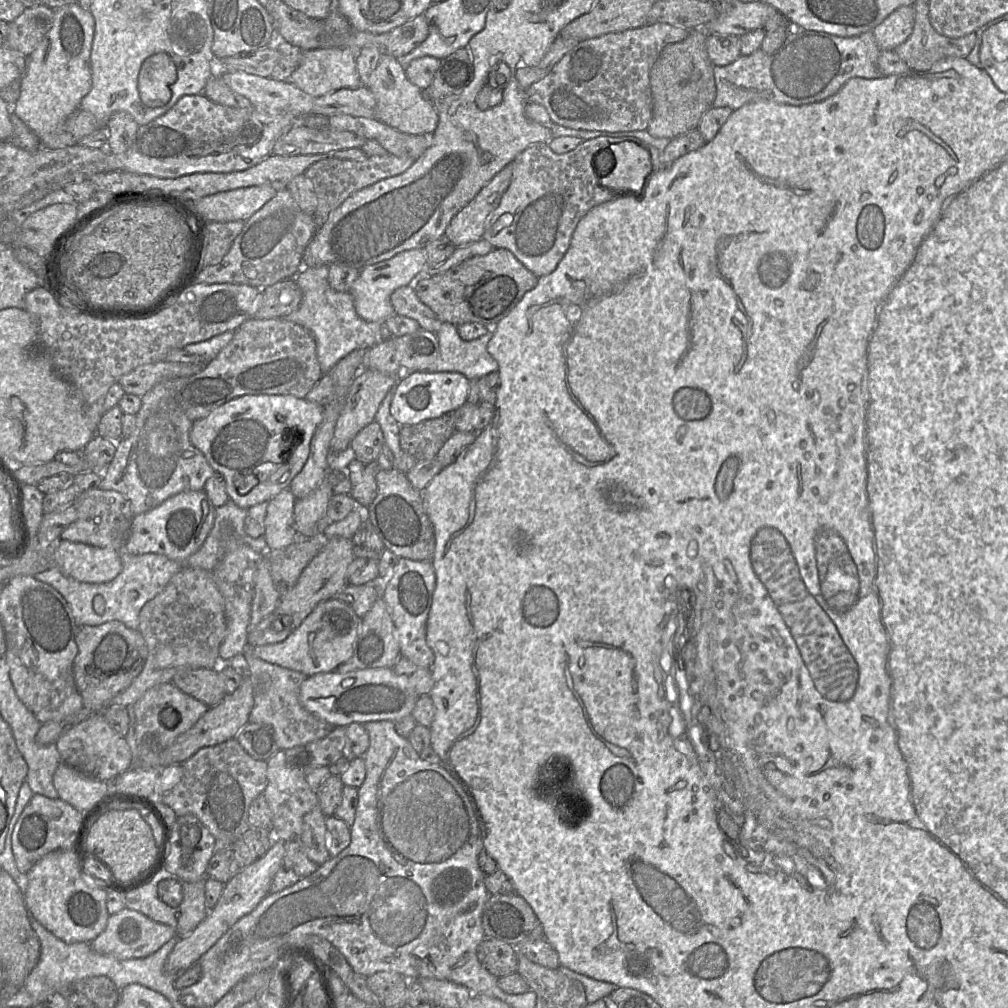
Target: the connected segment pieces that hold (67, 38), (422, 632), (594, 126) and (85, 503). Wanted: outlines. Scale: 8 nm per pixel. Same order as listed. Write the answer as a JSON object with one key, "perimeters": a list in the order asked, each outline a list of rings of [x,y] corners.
{"perimeters":[[[[78,3],[62,6],[54,10],[52,28],[28,57],[26,71],[21,78],[20,95],[11,113],[38,138],[61,128],[79,110],[82,99],[90,92],[94,32],[95,21],[90,11],[83,10]]],[[[399,558],[385,582],[381,582],[380,597],[385,601],[393,620],[401,656],[419,667],[431,669],[434,653],[426,642],[426,626],[436,586],[435,571],[430,561]]],[[[654,23],[584,40],[568,52],[545,77],[529,86],[526,90],[527,99],[543,105],[551,121],[563,127],[607,132],[646,130],[653,113],[650,70],[662,49],[668,44],[684,40],[689,31],[668,23]]],[[[96,488],[81,492],[73,504],[76,507],[77,519],[62,531],[60,539],[124,550],[134,517],[128,499],[117,491]]]]}

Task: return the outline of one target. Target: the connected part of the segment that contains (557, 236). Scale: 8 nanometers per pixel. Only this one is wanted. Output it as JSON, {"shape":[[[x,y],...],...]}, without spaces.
{"shape":[[[596,137],[589,140],[583,140],[582,143],[575,149],[564,153],[557,154],[551,150],[548,143],[541,142],[535,143],[521,153],[519,153],[513,160],[513,172],[511,182],[501,197],[501,200],[489,217],[487,224],[482,235],[482,239],[488,241],[494,248],[503,248],[510,251],[516,259],[521,262],[529,271],[531,271],[537,277],[547,275],[551,273],[557,267],[559,261],[562,259],[566,251],[568,250],[573,232],[580,221],[580,219],[587,214],[587,212],[593,207],[602,203],[611,201],[617,196],[636,197],[641,194],[644,188],[644,182],[646,185],[651,177],[651,173],[657,171],[660,166],[660,151],[651,145],[648,145],[639,139],[626,137],[626,138],[611,138],[611,137]]]}

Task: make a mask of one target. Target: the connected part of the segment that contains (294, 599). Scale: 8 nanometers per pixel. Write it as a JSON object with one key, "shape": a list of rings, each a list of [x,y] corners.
{"shape":[[[333,537],[323,540],[321,550],[303,570],[296,584],[279,598],[274,612],[282,616],[282,624],[290,626],[293,631],[318,603],[334,598],[347,585],[347,569],[354,559],[352,539]]]}

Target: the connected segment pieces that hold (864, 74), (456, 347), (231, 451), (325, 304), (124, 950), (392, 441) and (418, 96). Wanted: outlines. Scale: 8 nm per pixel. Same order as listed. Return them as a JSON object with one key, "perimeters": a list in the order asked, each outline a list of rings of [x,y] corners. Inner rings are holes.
{"perimeters":[[[[790,27],[781,46],[773,53],[765,53],[759,48],[749,55],[739,56],[728,65],[713,67],[716,96],[712,107],[729,107],[736,110],[747,103],[756,101],[771,101],[789,105],[822,101],[834,95],[851,78],[884,77],[878,69],[880,51],[872,30],[852,37],[841,37],[822,31]]],[[[442,323],[436,332],[440,345],[437,360],[429,365],[425,372],[459,372],[469,380],[498,371],[497,360],[488,352],[488,344],[495,331],[496,324],[488,326],[488,332],[471,341],[463,340],[456,325]]],[[[244,395],[232,399],[231,401],[226,402],[225,404],[214,409],[206,418],[194,421],[189,434],[189,438],[191,443],[204,454],[205,458],[207,459],[211,467],[214,469],[214,471],[224,477],[226,482],[226,491],[229,495],[229,499],[234,502],[238,507],[249,509],[257,504],[269,502],[283,489],[290,487],[292,480],[301,472],[308,460],[311,450],[312,438],[318,427],[321,425],[323,419],[324,407],[310,402],[305,398],[299,399],[290,395]],[[248,475],[256,476],[259,480],[259,483],[251,492],[249,492],[249,494],[240,494],[239,490],[234,486],[234,482],[237,480],[243,481],[243,478]]],[[[329,266],[303,267],[294,277],[303,295],[300,306],[285,317],[273,318],[297,323],[313,334],[317,358],[324,374],[354,350],[368,350],[381,339],[389,337],[381,323],[367,322],[358,316],[350,292],[338,292],[330,286]]],[[[123,908],[109,916],[105,929],[89,944],[91,949],[100,955],[108,955],[117,960],[128,960],[153,954],[174,936],[176,931],[173,927],[157,923],[134,910]]],[[[400,369],[397,373],[397,381],[387,393],[384,400],[382,401],[380,408],[376,414],[375,421],[377,421],[383,431],[385,443],[392,450],[395,457],[395,468],[399,469],[399,463],[403,457],[403,449],[400,446],[400,431],[402,426],[397,422],[397,420],[391,414],[391,403],[395,395],[396,389],[400,382],[407,378],[409,375],[414,373],[416,370],[402,370]]],[[[381,51],[376,69],[367,86],[376,99],[375,118],[392,128],[408,134],[433,133],[438,124],[438,115],[432,103],[424,96],[425,89],[412,84],[405,74],[399,59]]]]}

